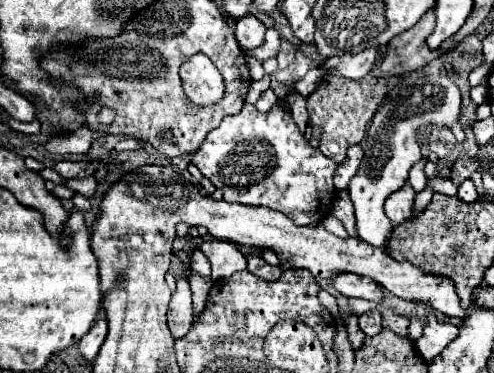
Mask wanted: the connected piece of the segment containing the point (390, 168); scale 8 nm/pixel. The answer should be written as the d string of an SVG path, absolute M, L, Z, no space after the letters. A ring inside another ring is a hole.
M439 77L435 83L427 83L423 87L405 87L399 91L399 95L389 101L385 99L381 103L381 109L375 113L369 129L367 129L367 141L363 141L365 157L361 161L361 169L355 173L355 177L349 181L349 195L355 207L355 229L359 239L373 247L385 247L391 237L391 225L385 217L383 205L387 197L395 191L399 191L407 177L409 169L421 161L421 147L417 143L417 129L421 125L431 123L443 123L447 125L457 141L465 139L465 133L459 131L459 113L461 113L461 91L449 77Z

